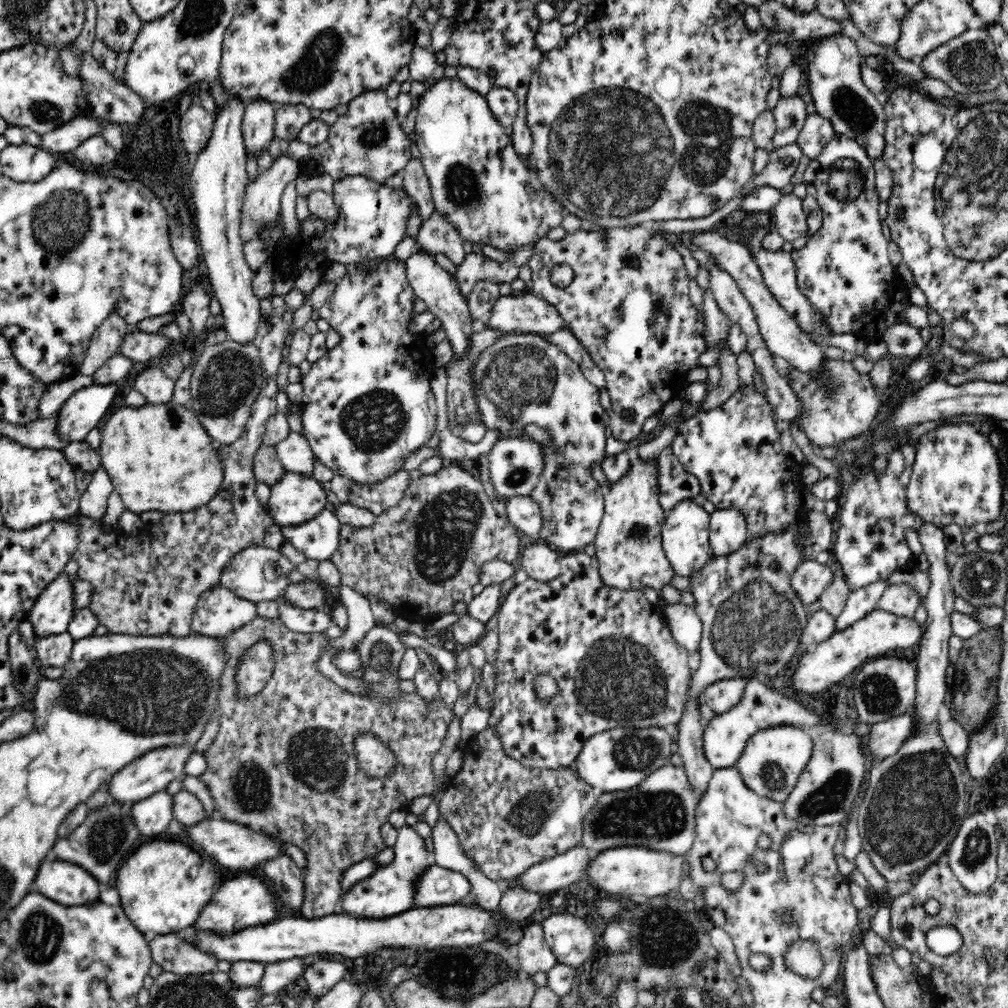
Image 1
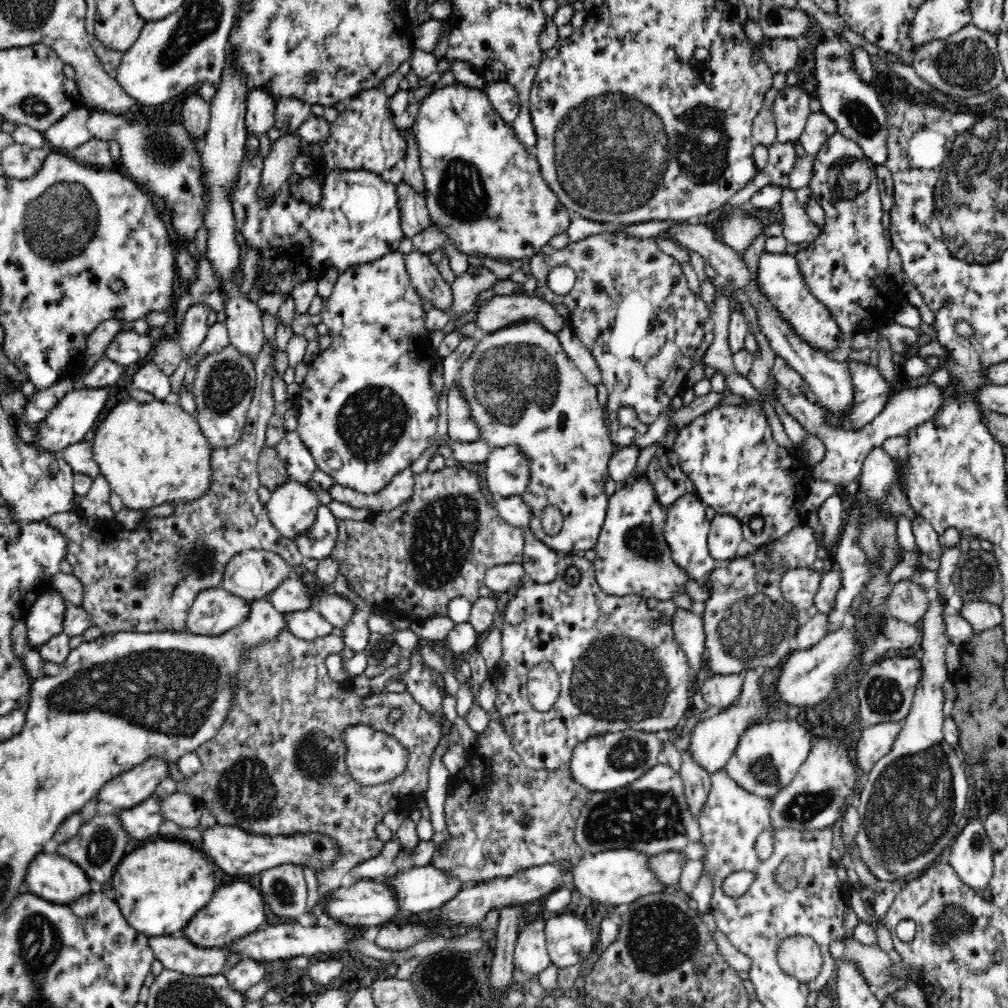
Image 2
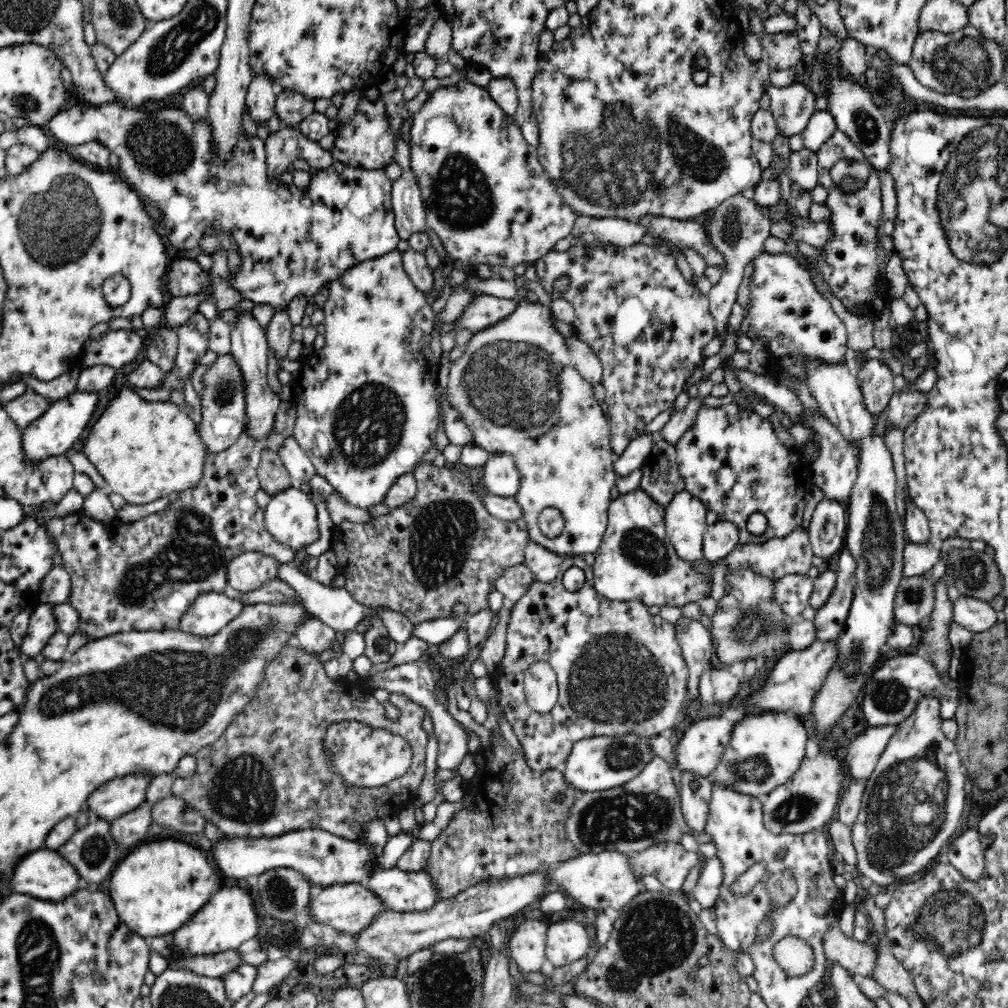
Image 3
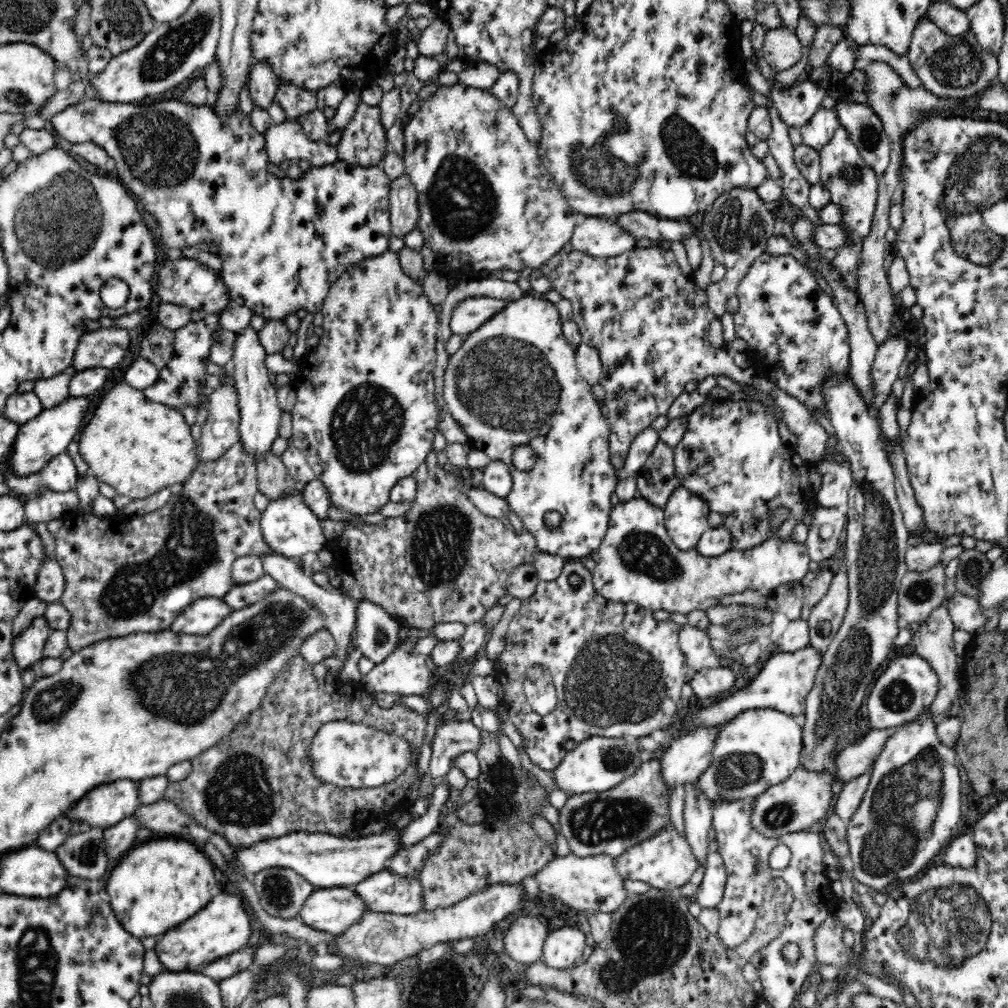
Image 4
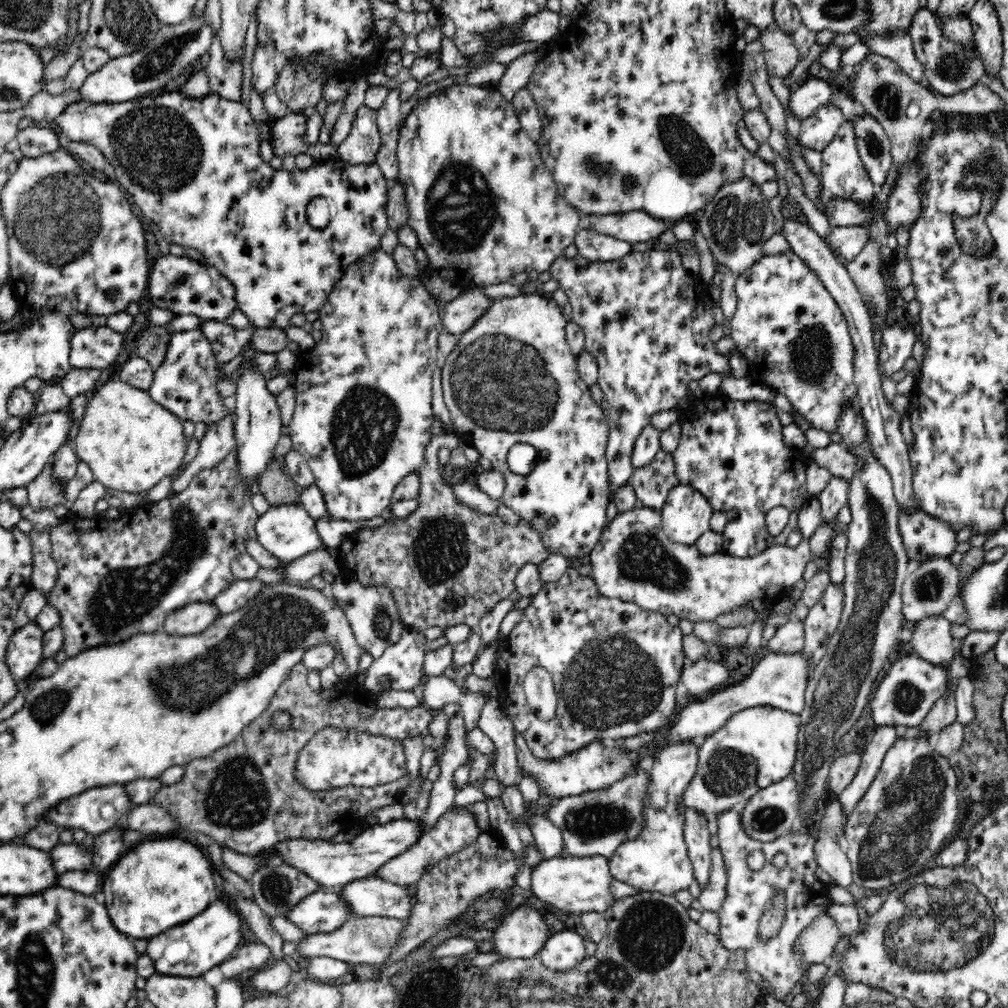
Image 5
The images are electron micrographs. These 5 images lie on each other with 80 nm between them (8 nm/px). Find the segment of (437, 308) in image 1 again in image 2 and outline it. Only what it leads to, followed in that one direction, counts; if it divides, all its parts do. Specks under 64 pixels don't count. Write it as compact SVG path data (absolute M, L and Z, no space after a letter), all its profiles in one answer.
M412 250L404 255L404 264L411 285L423 299L430 300L440 310L450 308L451 286L444 282L436 265L430 261L426 253Z

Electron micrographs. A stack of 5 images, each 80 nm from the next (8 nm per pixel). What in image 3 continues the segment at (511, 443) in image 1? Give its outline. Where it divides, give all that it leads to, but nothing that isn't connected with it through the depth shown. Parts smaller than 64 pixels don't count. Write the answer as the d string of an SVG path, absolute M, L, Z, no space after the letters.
M492 455L483 468L486 491L500 497L514 497L518 493L520 475L510 455Z

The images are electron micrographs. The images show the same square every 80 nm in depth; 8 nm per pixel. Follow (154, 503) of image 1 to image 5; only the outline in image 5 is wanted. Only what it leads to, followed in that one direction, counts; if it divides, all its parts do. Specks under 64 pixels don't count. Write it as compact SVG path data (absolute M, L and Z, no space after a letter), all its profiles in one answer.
M110 379L92 394L82 417L73 443L75 453L79 462L88 464L94 480L101 482L108 489L128 493L150 491L159 480L172 476L184 464L187 442L182 434L183 422L168 409L157 404L143 389L136 389L123 381L116 382L115 379Z

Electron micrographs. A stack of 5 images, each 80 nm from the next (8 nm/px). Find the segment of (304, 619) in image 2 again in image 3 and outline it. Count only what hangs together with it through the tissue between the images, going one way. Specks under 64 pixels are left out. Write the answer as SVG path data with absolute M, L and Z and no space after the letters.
M311 616L296 629L296 640L300 648L310 655L320 656L338 642L336 633L318 617Z

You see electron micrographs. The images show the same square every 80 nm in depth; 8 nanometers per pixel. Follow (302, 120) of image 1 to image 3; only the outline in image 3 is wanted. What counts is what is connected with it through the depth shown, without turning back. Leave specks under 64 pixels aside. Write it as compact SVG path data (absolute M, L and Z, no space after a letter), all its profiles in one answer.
M289 88L278 89L275 100L275 112L285 126L296 127L306 116L314 112L315 99L301 95Z

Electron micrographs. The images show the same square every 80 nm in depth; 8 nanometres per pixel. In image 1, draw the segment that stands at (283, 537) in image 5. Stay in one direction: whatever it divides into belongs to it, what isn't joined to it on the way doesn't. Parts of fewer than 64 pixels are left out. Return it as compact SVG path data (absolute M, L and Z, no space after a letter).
M285 471L283 479L271 486L270 500L265 508L280 528L295 527L307 523L322 510L325 510L326 502L328 502L328 498L324 494L324 488L320 481L314 479L313 476L303 477Z

